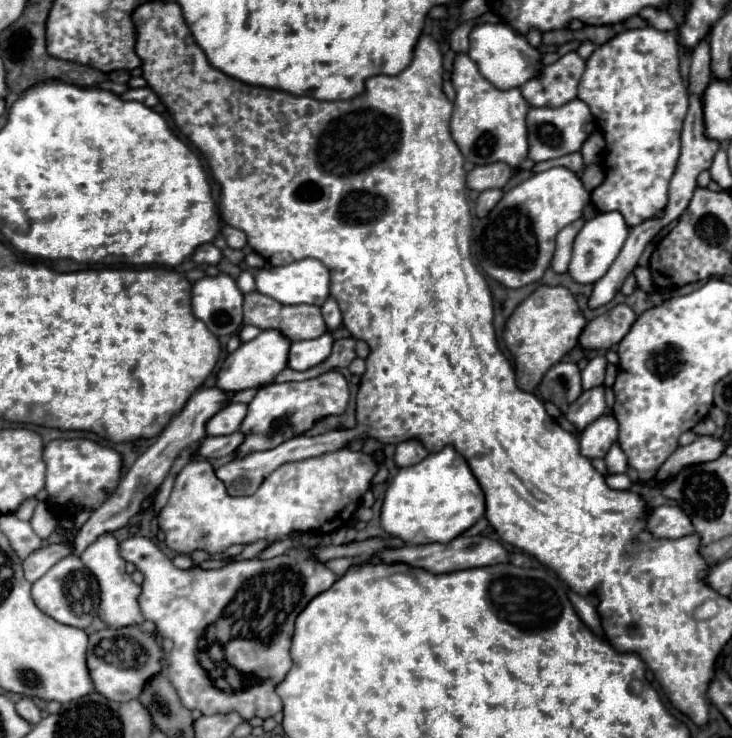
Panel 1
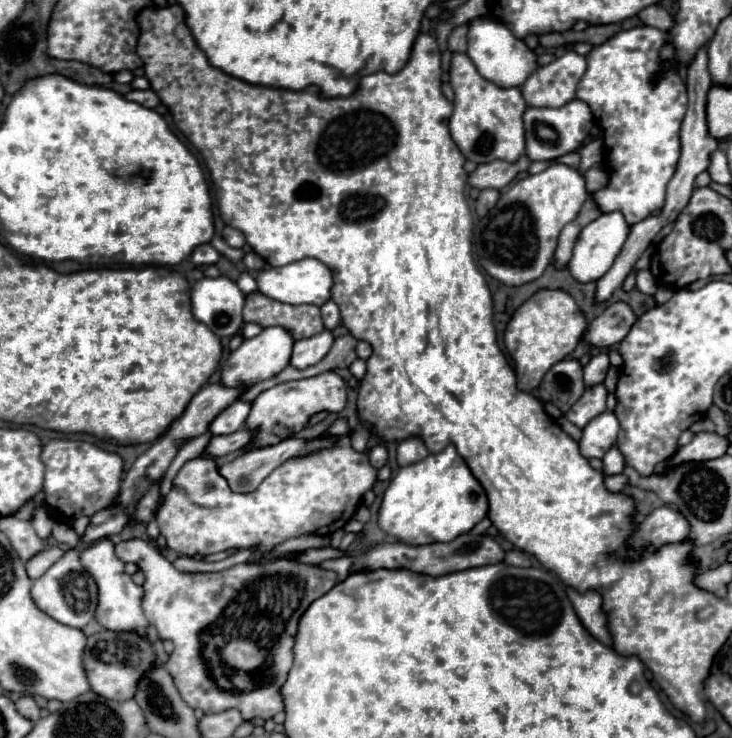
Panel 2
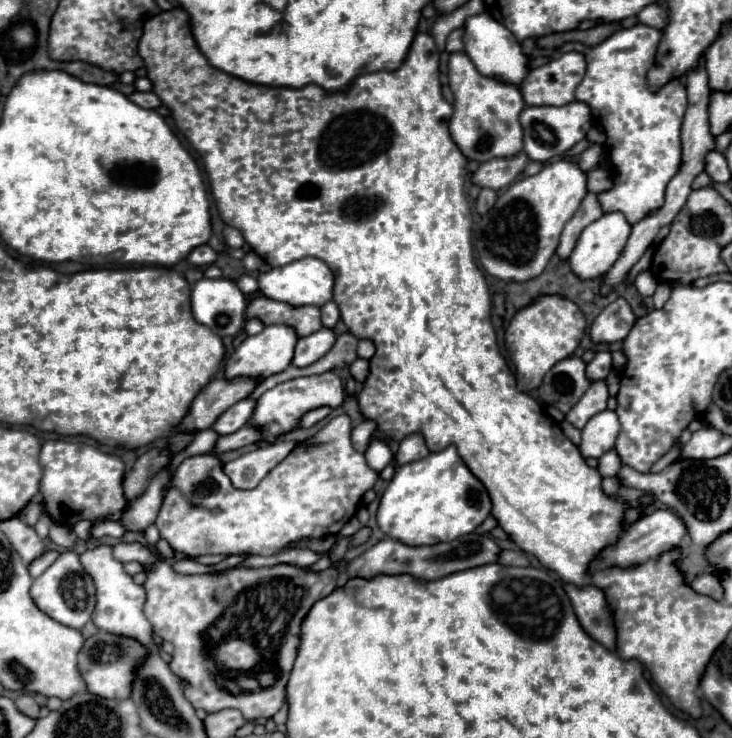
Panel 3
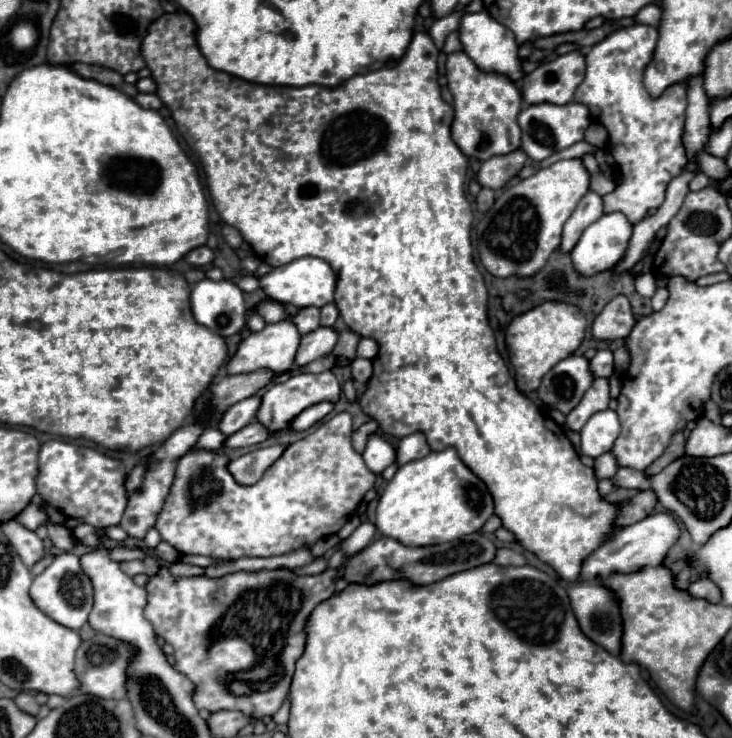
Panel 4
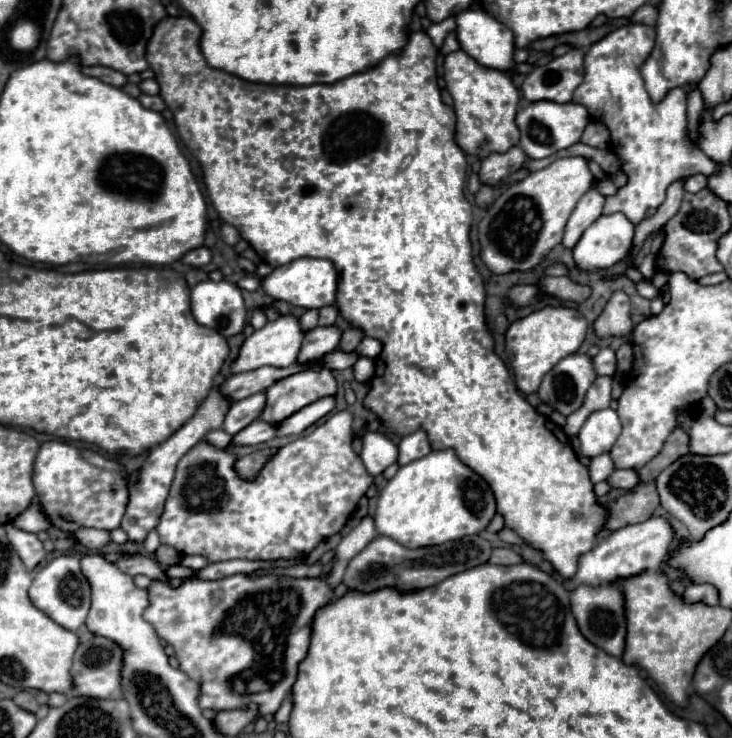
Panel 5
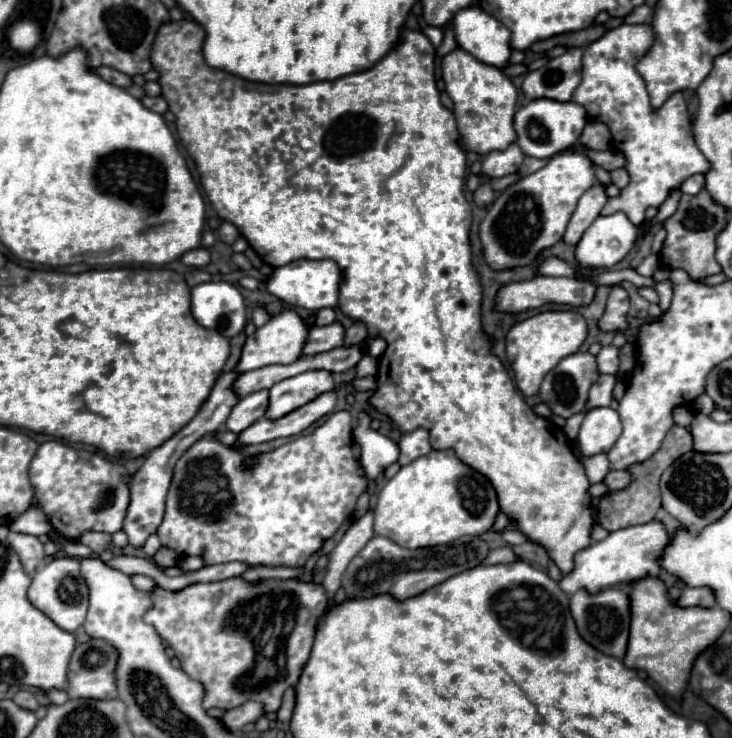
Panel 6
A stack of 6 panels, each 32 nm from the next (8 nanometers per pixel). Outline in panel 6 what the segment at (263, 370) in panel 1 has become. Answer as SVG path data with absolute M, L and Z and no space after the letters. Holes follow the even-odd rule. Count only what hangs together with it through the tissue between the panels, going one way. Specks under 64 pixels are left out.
M286 310L286 312L272 316L262 328L258 328L252 336L246 338L246 344L242 348L242 356L240 356L234 372L248 372L248 370L268 366L268 364L292 364L292 362L296 362L300 352L302 352L306 334L308 334L308 328L304 326L302 318L296 312Z

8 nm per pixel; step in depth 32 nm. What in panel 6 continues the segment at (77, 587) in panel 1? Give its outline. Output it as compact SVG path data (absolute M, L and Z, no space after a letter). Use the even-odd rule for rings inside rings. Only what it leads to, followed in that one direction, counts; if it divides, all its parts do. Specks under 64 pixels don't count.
M58 556L40 566L28 588L28 600L60 628L68 632L78 630L84 624L88 612L88 584L80 574L80 560L72 556Z

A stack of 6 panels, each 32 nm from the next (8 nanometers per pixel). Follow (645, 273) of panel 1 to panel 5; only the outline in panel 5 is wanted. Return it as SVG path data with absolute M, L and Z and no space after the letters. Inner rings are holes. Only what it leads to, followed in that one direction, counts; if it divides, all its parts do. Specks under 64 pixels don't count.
M647 278L636 285L638 293L649 300L656 297L658 290L653 286L651 279Z

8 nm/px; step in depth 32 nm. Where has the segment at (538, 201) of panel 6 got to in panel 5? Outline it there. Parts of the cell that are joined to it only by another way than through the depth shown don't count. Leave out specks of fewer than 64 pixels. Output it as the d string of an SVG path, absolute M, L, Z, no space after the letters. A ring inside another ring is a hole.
M560 158L552 162L548 168L532 172L528 178L510 184L504 188L494 204L486 210L486 216L478 224L478 240L480 240L480 256L492 274L510 274L510 272L530 272L544 262L548 252L562 242L564 226L578 204L578 200L590 190L594 182L592 172L588 170L586 158Z

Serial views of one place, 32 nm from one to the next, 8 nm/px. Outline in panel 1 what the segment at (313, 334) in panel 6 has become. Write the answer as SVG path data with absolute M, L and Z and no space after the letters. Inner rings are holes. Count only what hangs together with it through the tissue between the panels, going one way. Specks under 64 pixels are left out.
M328 332L320 338L294 342L288 354L288 368L302 372L302 370L318 366L332 354L332 344L334 344L334 338Z

